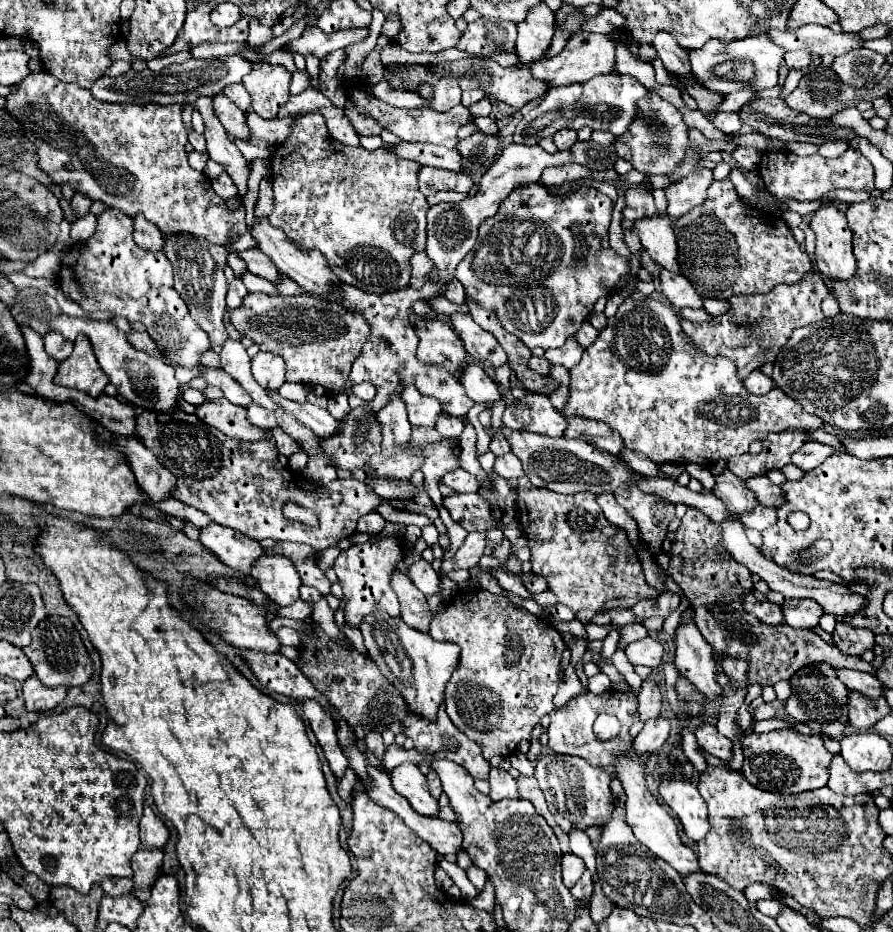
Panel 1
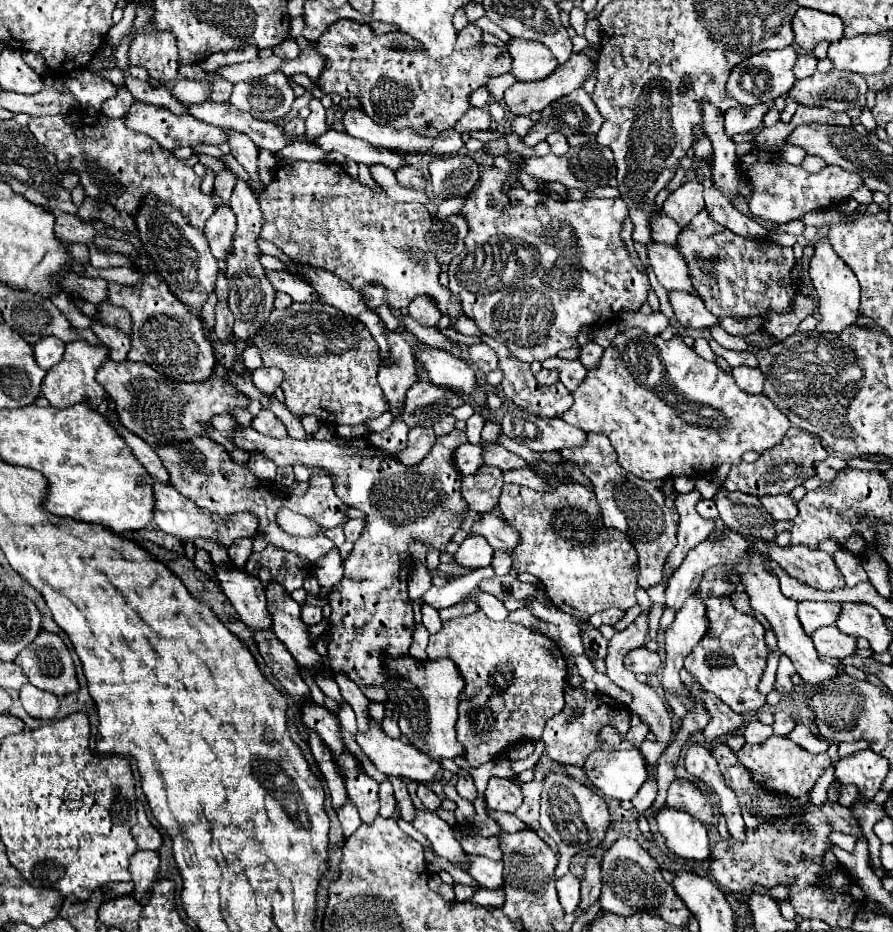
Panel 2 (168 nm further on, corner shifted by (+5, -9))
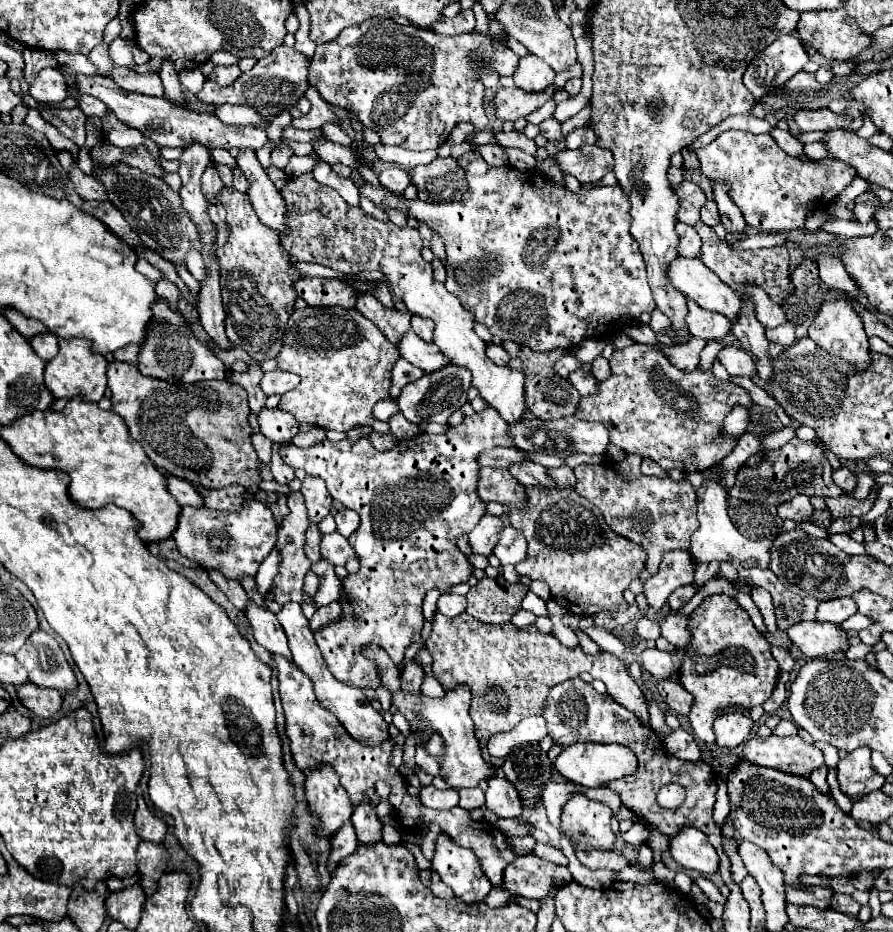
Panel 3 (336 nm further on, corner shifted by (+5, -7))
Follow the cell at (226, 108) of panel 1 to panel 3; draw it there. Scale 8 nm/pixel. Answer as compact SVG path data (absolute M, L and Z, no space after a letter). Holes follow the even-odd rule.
M242 148L238 152L236 162L250 184L248 196L250 196L250 202L252 202L254 212L258 214L260 222L264 222L266 226L270 226L278 232L284 232L284 228L286 228L284 198L280 196L278 188L268 178L266 170L260 166L260 162L256 158L256 150Z

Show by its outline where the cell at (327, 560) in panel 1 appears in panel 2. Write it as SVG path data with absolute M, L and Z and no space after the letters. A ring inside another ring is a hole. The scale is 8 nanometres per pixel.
M334 548L330 554L326 554L314 564L314 574L322 586L336 586L342 580L344 564L338 554L338 548Z

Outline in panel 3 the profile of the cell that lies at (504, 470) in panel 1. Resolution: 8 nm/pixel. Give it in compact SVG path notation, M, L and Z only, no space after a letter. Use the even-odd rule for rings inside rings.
M568 466L548 468L548 476L550 476L558 486L574 486L574 484L576 484L576 476L574 476L572 468L568 468Z

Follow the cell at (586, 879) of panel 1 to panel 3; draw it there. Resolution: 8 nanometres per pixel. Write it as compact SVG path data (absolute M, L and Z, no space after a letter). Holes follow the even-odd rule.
M528 854L516 858L504 868L504 878L496 888L510 894L542 900L552 884L560 886L568 880L572 880L572 874L566 866L558 866L550 860Z

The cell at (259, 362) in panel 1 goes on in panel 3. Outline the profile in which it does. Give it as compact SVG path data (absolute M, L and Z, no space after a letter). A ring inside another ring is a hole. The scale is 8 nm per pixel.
M274 370L274 372L264 372L260 386L262 390L270 396L270 394L286 394L288 390L296 388L300 382L300 376L292 374L292 372L282 372L282 370Z

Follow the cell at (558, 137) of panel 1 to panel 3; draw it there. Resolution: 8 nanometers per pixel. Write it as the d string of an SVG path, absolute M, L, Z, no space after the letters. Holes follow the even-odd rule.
M548 118L540 124L540 134L546 136L552 142L560 142L562 140L562 130L560 130L560 122L554 118Z

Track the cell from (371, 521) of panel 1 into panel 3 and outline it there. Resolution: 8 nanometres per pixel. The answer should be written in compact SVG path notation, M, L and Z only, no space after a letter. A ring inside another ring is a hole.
M342 510L342 512L338 512L336 516L336 530L342 534L342 536L350 536L356 528L358 528L358 524L360 524L360 516L354 512L354 510Z

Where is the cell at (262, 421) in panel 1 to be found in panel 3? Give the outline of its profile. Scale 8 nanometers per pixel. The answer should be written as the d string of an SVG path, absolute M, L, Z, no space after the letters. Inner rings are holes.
M264 408L258 414L258 424L260 424L260 432L272 442L284 444L298 434L298 424L292 418L292 414L282 412L278 408Z

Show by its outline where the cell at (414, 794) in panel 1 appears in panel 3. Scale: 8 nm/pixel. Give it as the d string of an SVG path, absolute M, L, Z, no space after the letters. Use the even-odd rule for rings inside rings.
M444 832L438 834L432 868L442 876L442 882L446 882L454 894L468 904L482 902L492 890L488 876L482 872L478 856L468 848L458 846Z

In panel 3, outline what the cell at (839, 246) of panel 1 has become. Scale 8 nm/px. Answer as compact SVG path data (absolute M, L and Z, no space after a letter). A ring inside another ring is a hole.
M842 296L836 300L828 300L820 306L820 310L816 312L816 318L812 318L810 328L808 328L808 336L820 344L824 350L850 360L852 364L856 364L858 368L866 368L868 366L868 336L864 332L864 324L858 316L858 312L852 308L850 296Z

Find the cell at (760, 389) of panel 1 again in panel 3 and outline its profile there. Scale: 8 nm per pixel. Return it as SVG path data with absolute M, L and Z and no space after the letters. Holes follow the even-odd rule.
M726 346L718 354L718 360L728 370L730 376L748 376L748 378L756 376L756 362L746 350L740 350L736 346Z

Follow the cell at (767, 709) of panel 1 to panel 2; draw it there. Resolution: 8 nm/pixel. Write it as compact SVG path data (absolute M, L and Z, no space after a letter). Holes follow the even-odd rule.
M776 712L776 714L774 714L774 724L772 724L774 734L778 734L778 736L788 736L788 734L794 730L794 726L796 726L796 722L794 722L786 712Z

